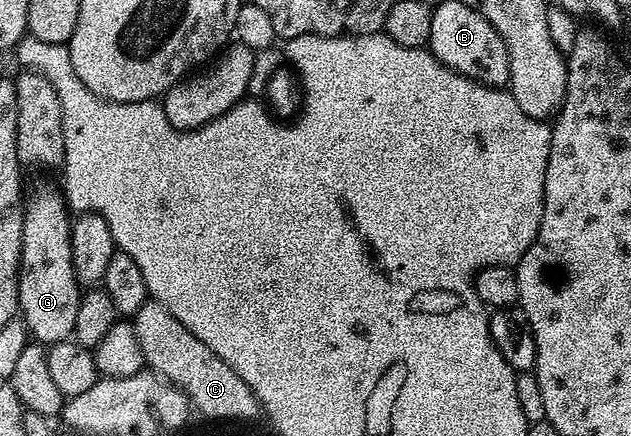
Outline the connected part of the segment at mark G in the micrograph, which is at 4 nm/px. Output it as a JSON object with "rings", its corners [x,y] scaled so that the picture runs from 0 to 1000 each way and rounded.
{"rings":[[[67,427],[62,436],[46,438],[44,452],[38,463],[38,479],[35,484],[35,603],[29,610],[29,706],[32,713],[33,736],[41,741],[43,759],[49,768],[54,766],[62,787],[78,789],[81,784],[103,784],[116,768],[117,745],[120,743],[120,706],[124,704],[124,688],[127,681],[127,658],[117,617],[114,615],[114,560],[111,557],[111,514],[114,507],[113,484],[105,470],[105,459],[97,433],[84,436],[79,427]]]}

